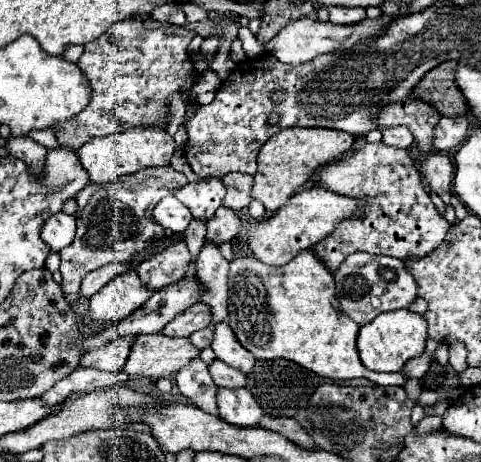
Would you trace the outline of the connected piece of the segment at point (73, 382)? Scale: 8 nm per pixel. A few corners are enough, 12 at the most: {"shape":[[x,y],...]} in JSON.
{"shape":[[76,368],[40,398],[64,402],[72,392],[112,388],[130,376],[122,370],[104,372]]}

